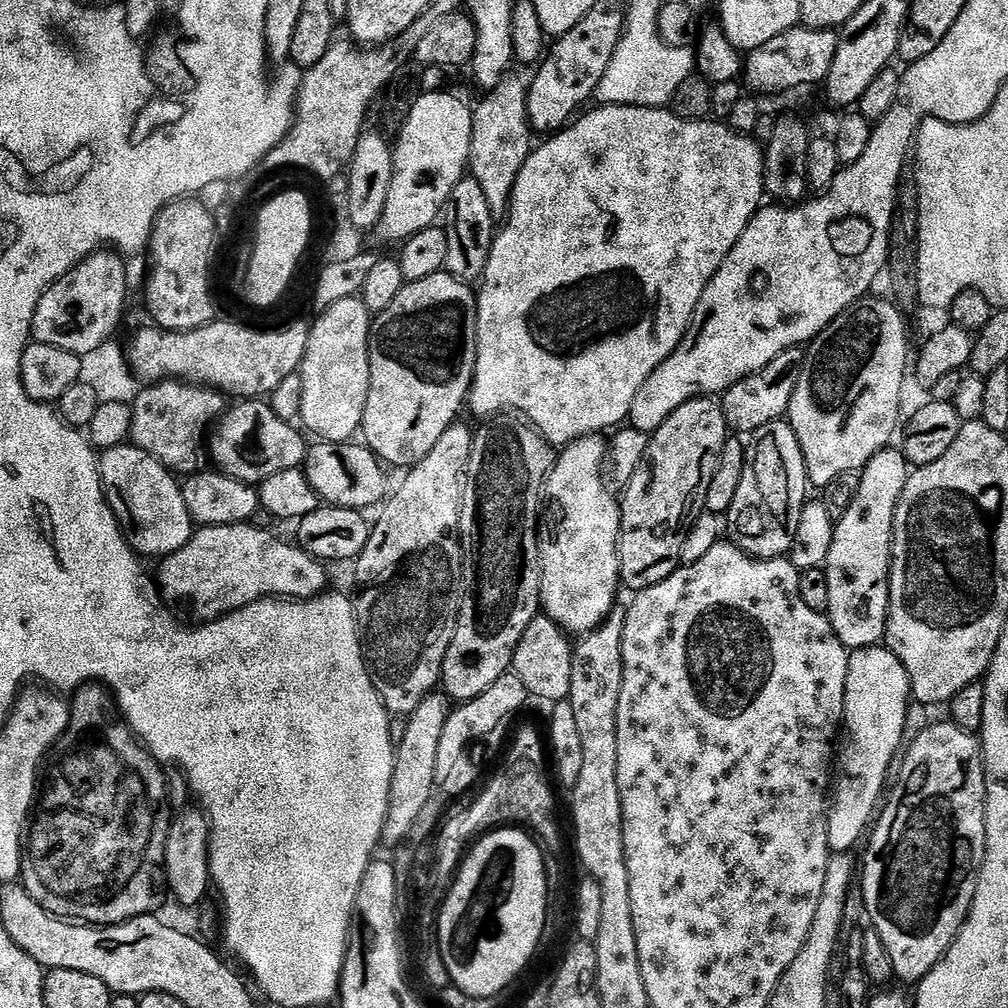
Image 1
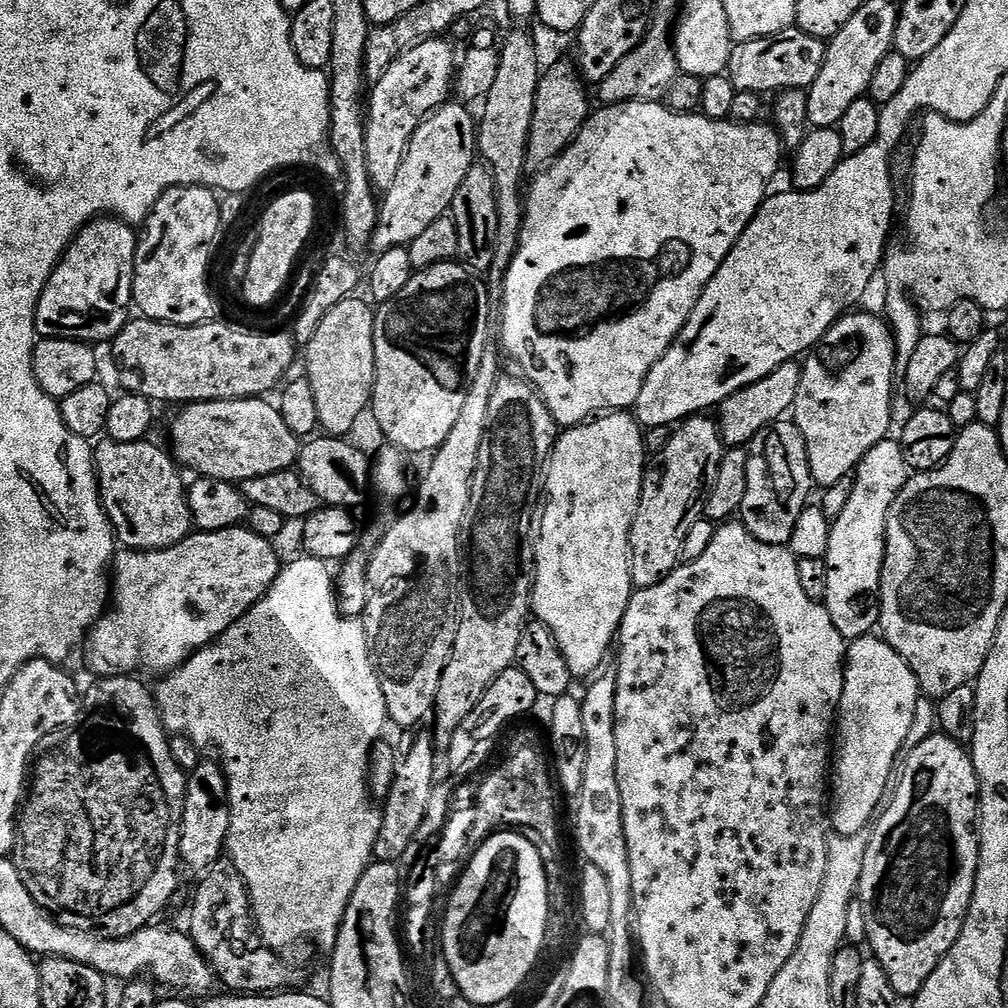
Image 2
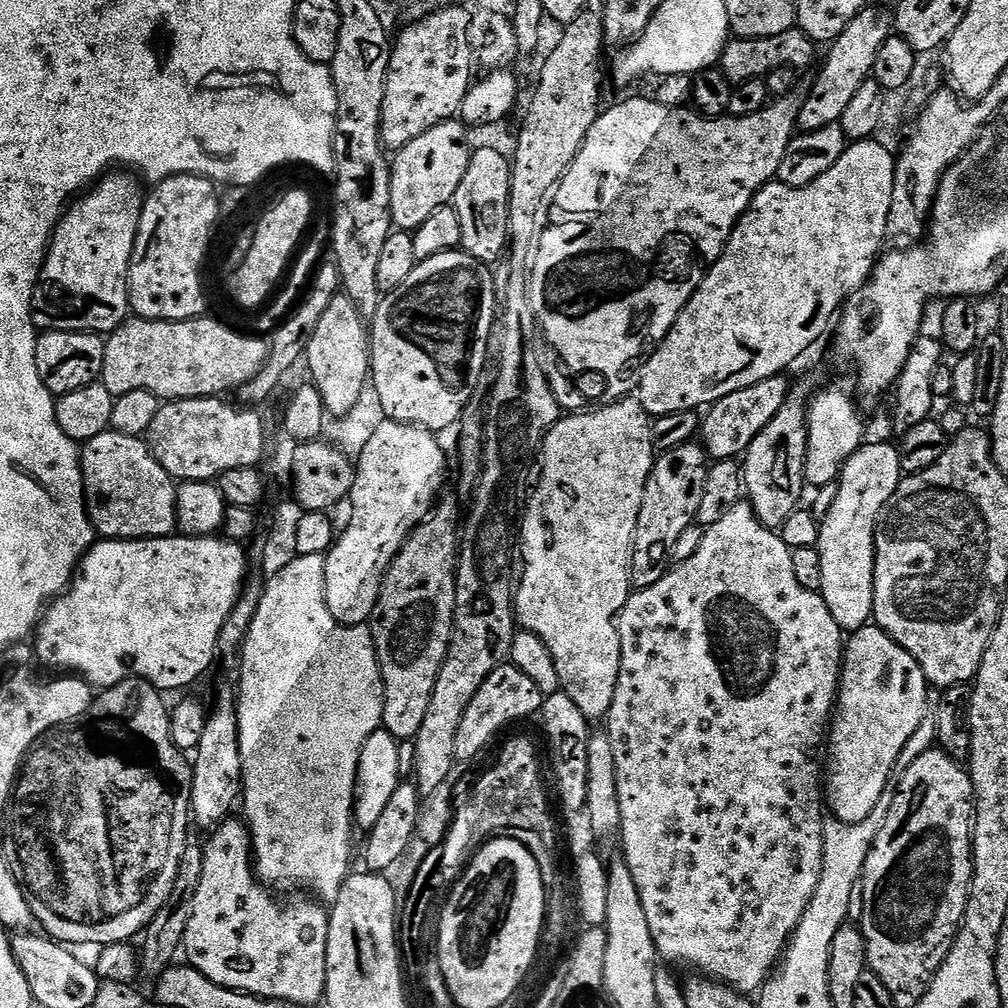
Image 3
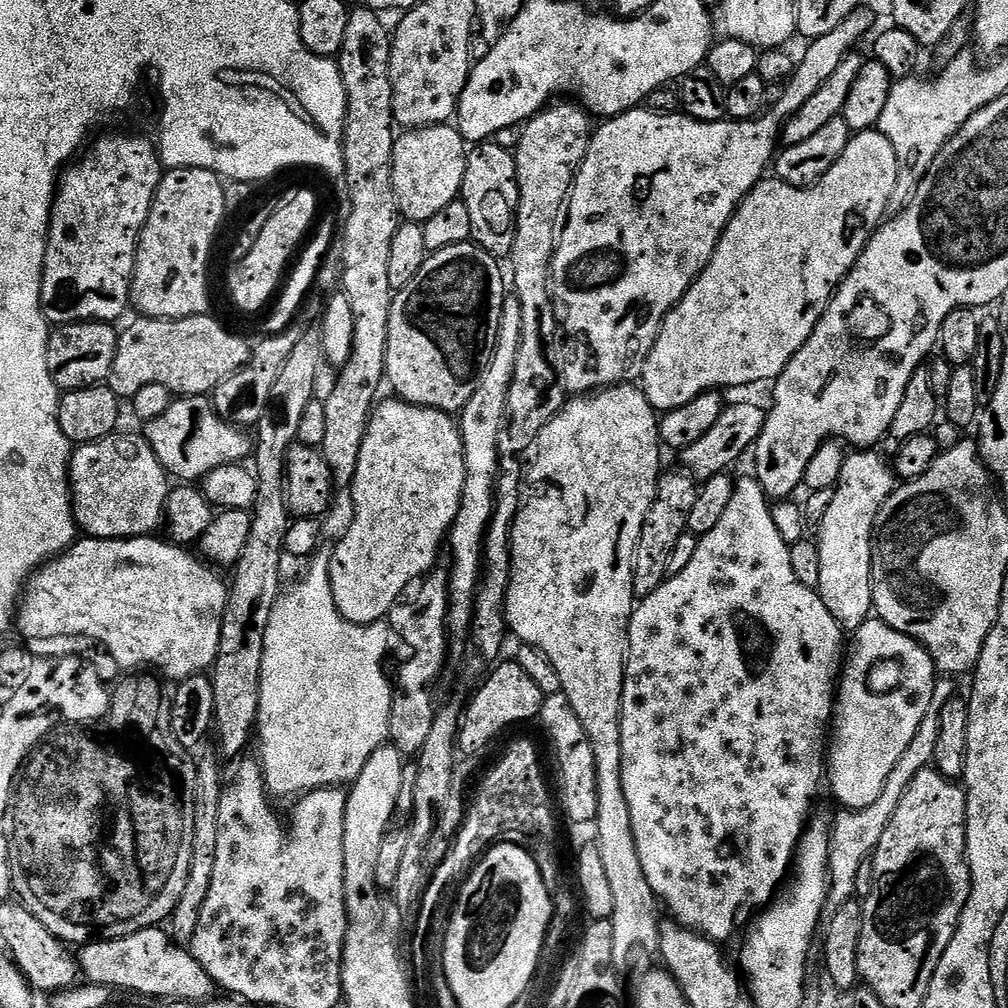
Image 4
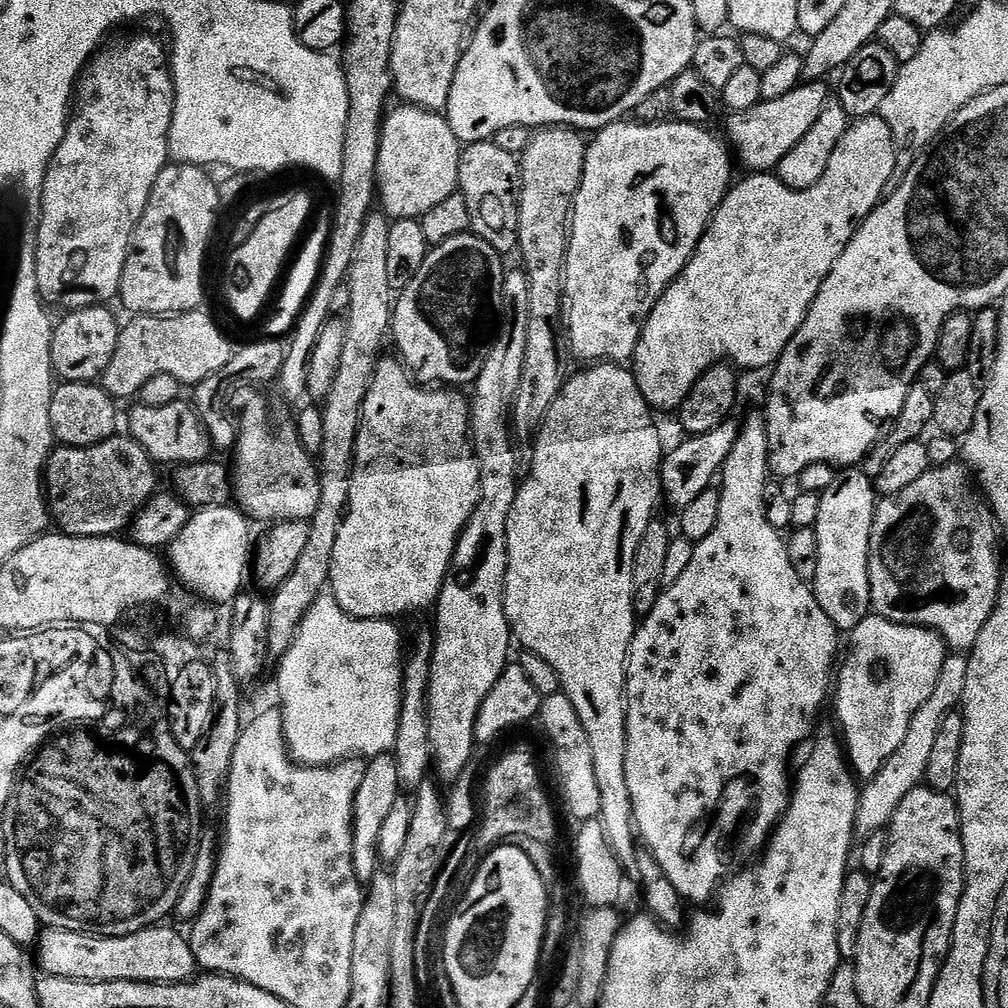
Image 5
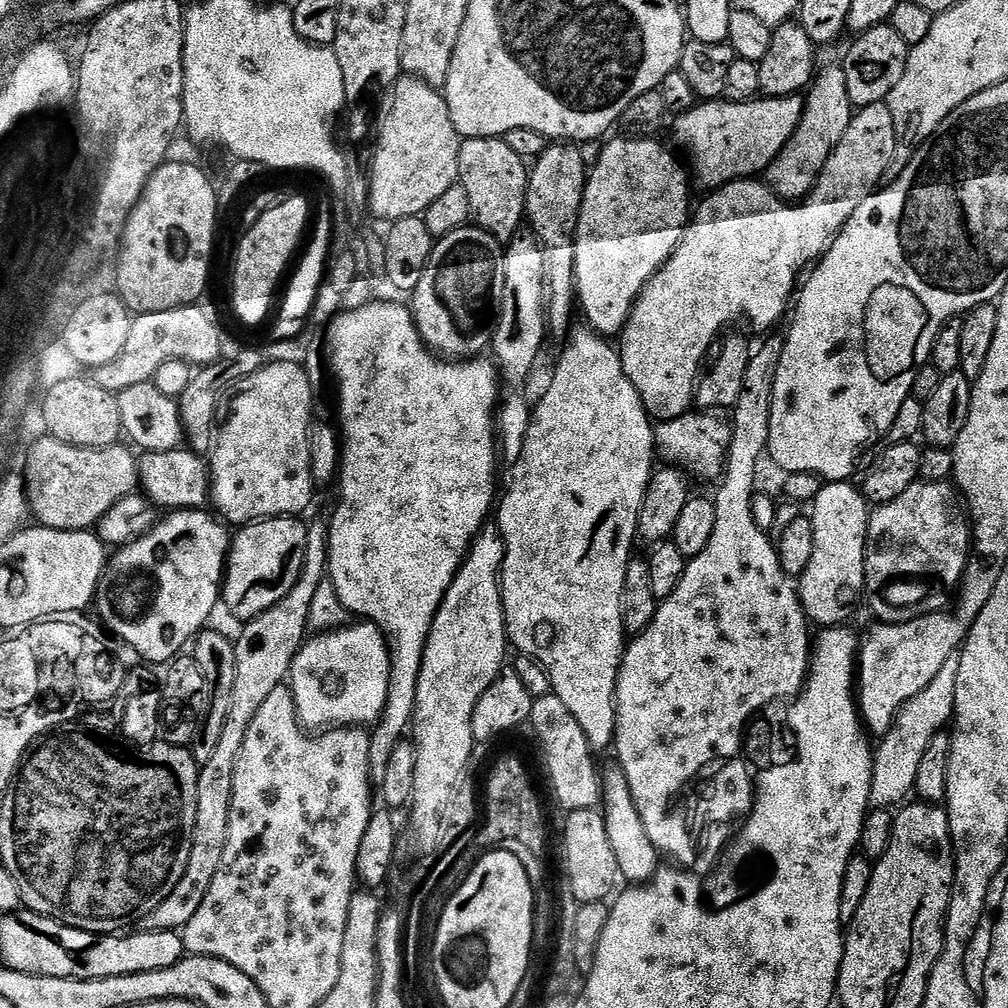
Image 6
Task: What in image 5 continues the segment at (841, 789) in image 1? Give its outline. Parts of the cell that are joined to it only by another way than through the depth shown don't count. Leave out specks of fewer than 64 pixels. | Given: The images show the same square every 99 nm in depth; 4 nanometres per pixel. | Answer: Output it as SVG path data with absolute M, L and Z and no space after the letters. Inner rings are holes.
M875 614L868 615L858 626L851 629L852 641L847 641L848 657L838 668L834 680L834 700L836 696L836 720L844 731L842 744L846 749L846 759L855 775L861 781L871 780L878 770L898 750L902 738L906 738L906 730L912 721L912 715L922 710L922 702L934 694L934 686L938 686L938 674L944 665L946 645L944 639L928 628L919 628L913 624L895 624Z

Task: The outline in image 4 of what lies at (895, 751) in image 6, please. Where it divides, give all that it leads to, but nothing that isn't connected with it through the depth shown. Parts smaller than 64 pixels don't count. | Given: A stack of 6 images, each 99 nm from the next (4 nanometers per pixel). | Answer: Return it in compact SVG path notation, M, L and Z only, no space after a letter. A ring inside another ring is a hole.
M948 678L937 679L934 686L934 698L930 702L930 710L926 718L922 718L922 726L918 726L918 734L914 734L914 742L906 746L906 754L898 758L894 770L890 770L890 778L886 778L886 786L882 786L882 794L878 794L870 806L855 810L837 811L836 821L830 824L830 854L828 855L828 904L833 909L842 906L847 900L855 897L855 879L861 865L869 861L875 852L882 834L886 834L886 826L890 826L890 818L894 810L902 802L902 794L910 786L910 782L923 770L932 764L934 745L938 743L938 718L942 706L954 695L953 681Z

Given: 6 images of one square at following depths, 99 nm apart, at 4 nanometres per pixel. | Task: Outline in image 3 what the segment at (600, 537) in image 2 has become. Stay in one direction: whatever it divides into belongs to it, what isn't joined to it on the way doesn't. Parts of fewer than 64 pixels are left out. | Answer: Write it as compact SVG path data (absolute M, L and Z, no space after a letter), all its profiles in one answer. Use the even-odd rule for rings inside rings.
M620 398L615 402L608 402L605 408L596 408L593 412L588 412L589 410L580 410L575 414L565 415L559 422L551 428L544 435L544 442L540 445L540 450L538 453L538 472L540 468L540 477L535 477L534 487L531 489L530 495L526 500L526 507L522 519L518 524L518 556L522 561L523 568L518 576L518 583L516 586L516 598L514 601L514 615L516 617L516 623L519 625L523 631L529 632L530 634L538 634L538 638L542 638L542 642L546 642L546 650L550 650L550 654L554 658L554 666L558 669L558 682L560 683L560 691L565 692L570 698L574 698L574 703L578 705L578 710L582 710L582 714L586 717L589 722L596 722L596 720L603 721L607 717L608 712L612 709L612 703L614 702L614 690L618 686L618 674L622 671L622 641L620 639L620 630L618 627L618 617L621 610L624 608L624 603L627 602L630 593L633 591L632 586L632 543L636 537L636 527L638 526L638 514L642 510L642 498L644 497L644 491L646 490L646 482L648 481L648 476L652 472L652 465L654 463L654 451L652 449L651 442L651 432L652 423L648 412L643 406L641 406L639 399L632 398Z

